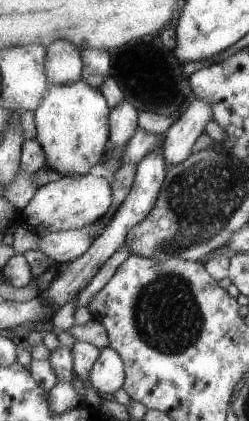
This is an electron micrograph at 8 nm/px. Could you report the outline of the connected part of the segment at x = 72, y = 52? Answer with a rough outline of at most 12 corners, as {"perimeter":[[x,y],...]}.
{"perimeter":[[60,39],[46,49],[49,84],[82,78],[79,47]]}

